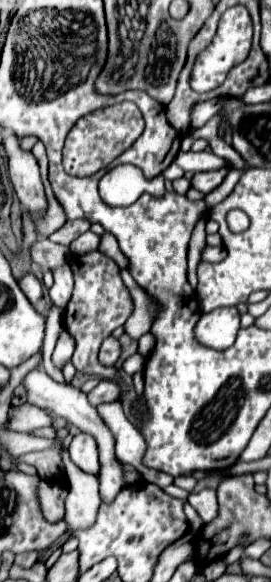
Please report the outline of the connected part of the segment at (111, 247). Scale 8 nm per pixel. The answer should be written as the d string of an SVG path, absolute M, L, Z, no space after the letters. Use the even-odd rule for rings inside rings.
M108 232L102 236L100 250L102 250L102 254L106 254L106 256L110 256L110 258L114 258L114 260L116 260L116 258L118 258L118 254L120 254L120 252L118 252L120 248L118 248L116 238L114 238L112 234L108 234Z

